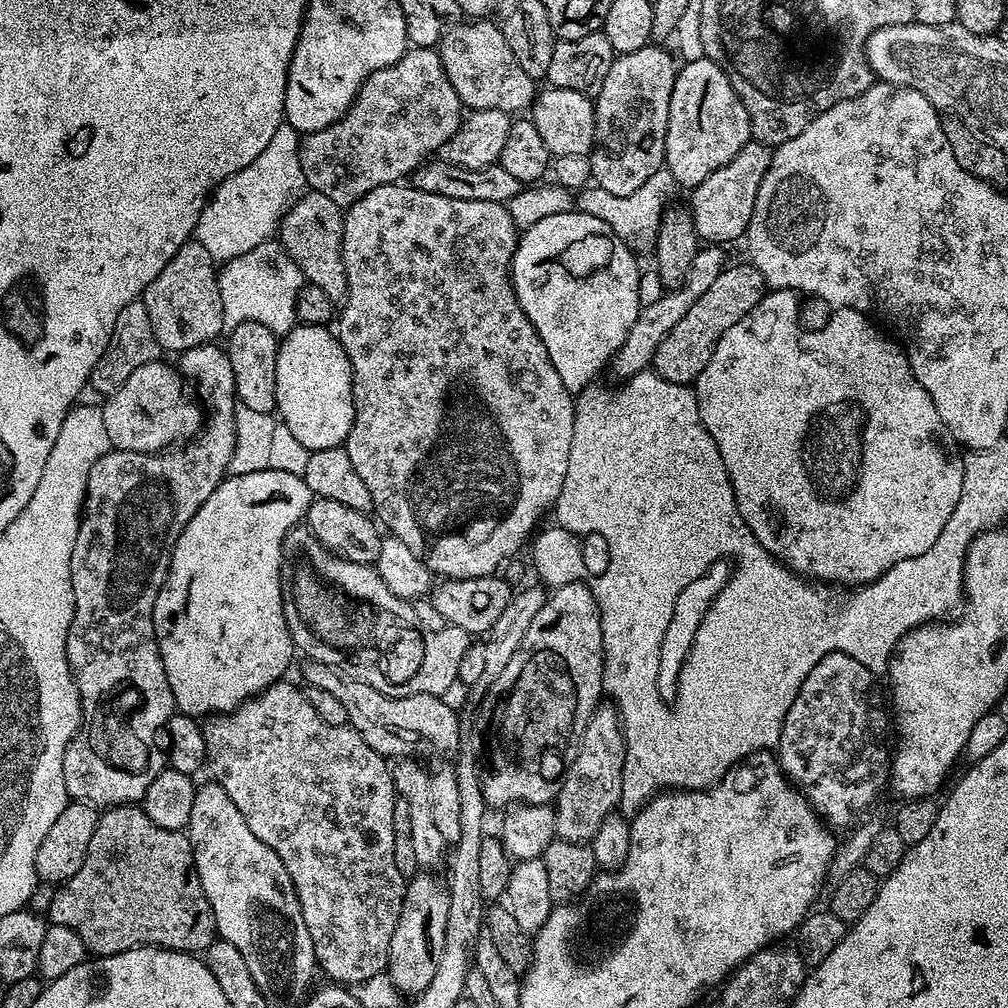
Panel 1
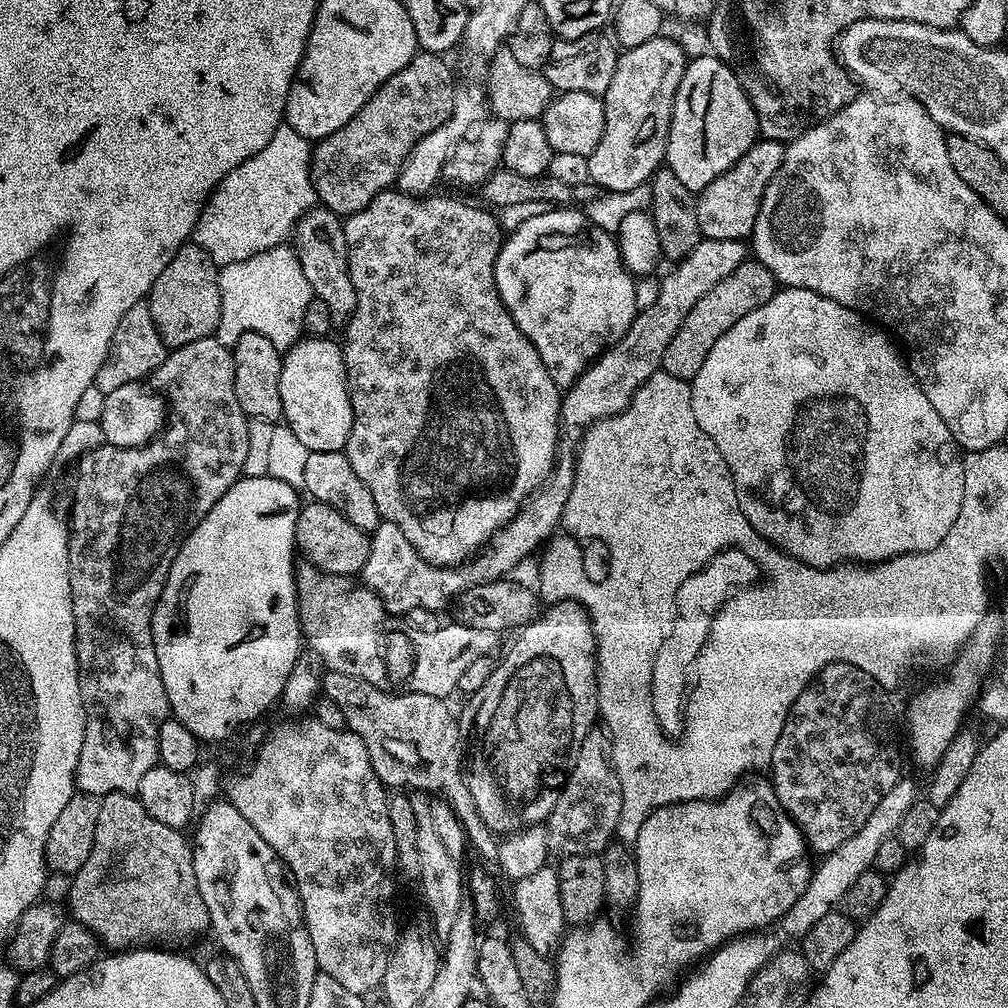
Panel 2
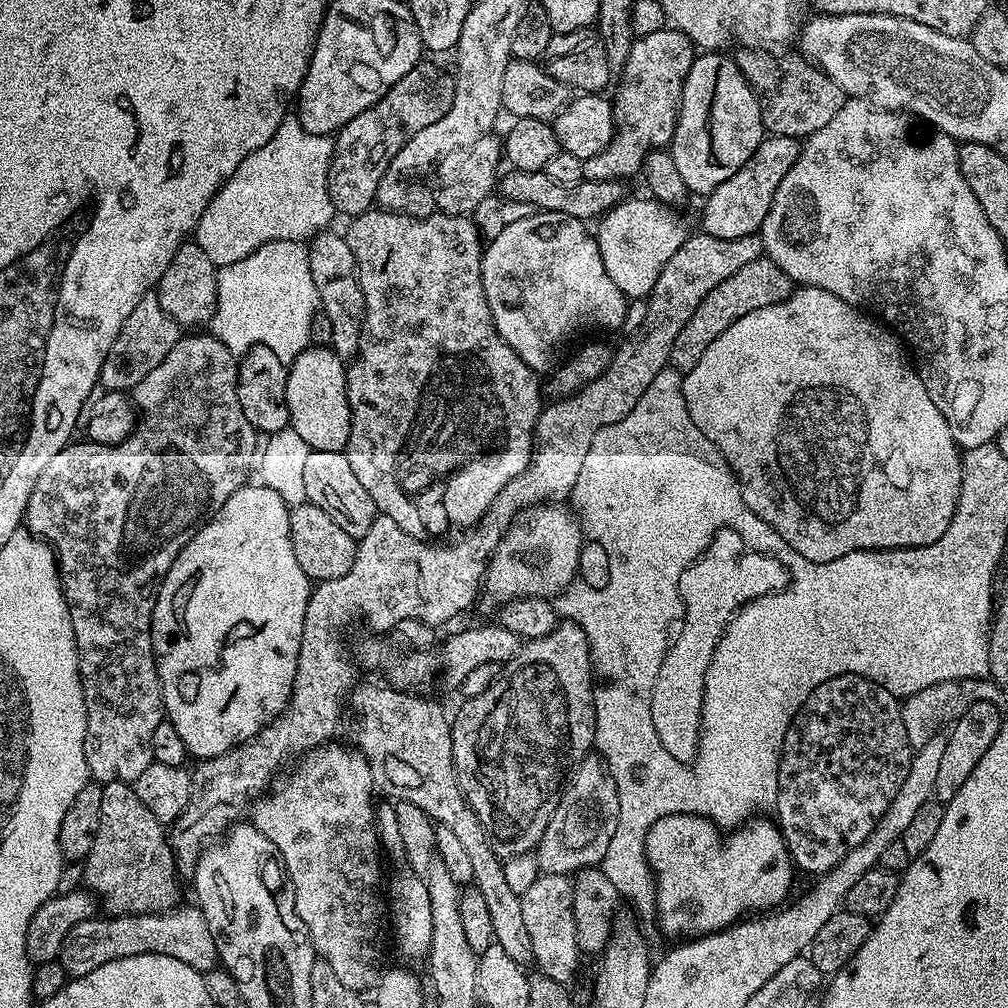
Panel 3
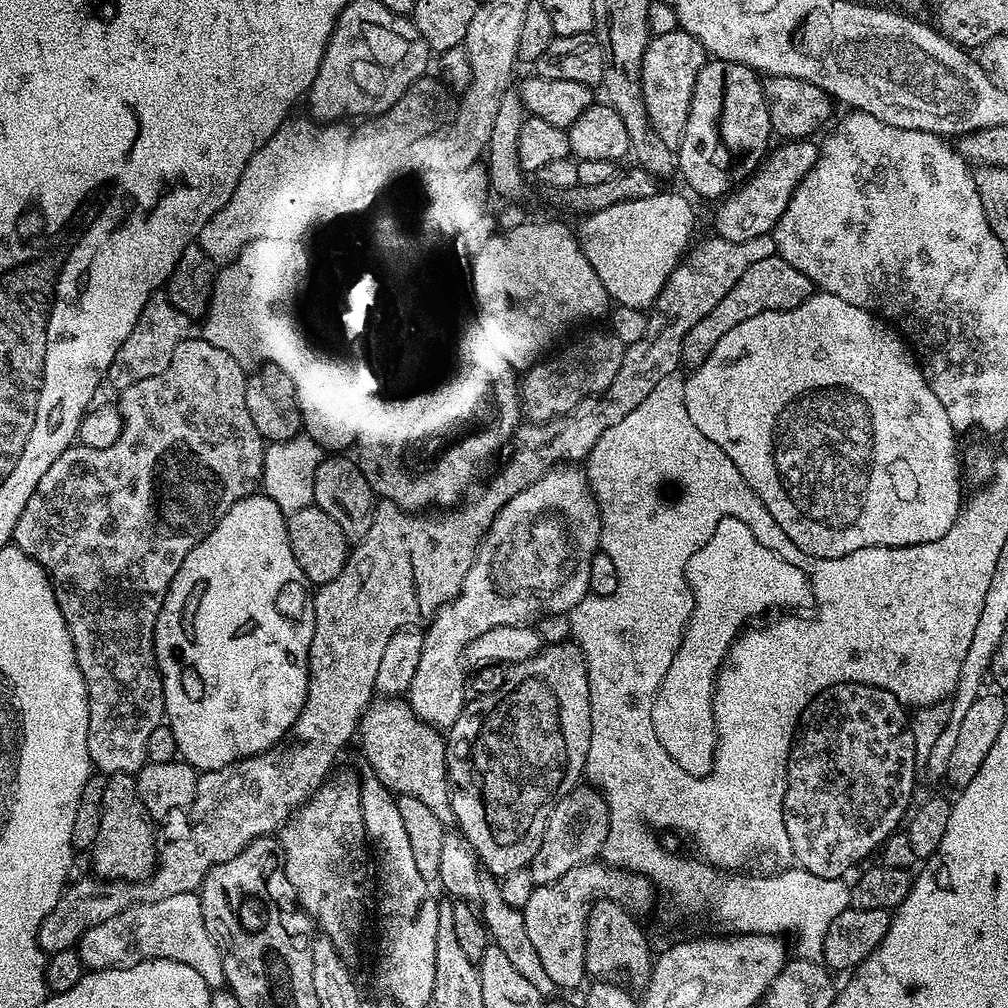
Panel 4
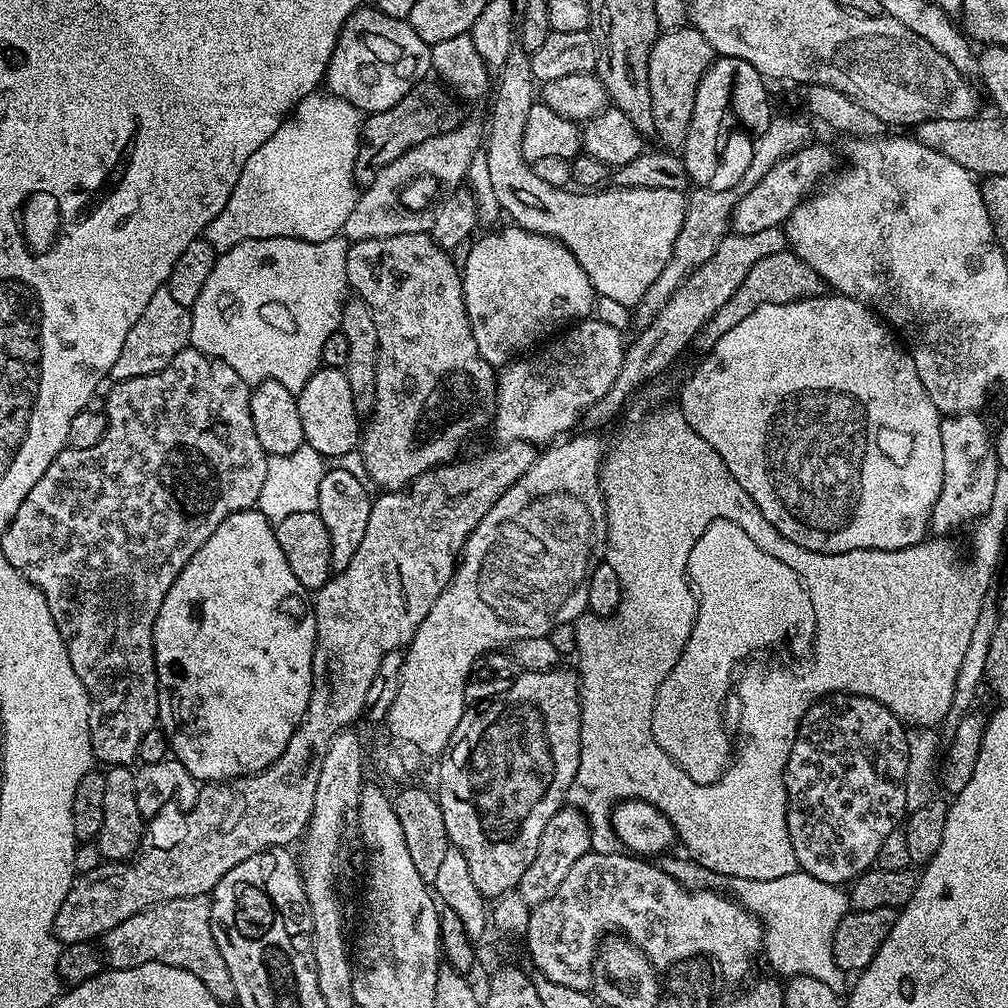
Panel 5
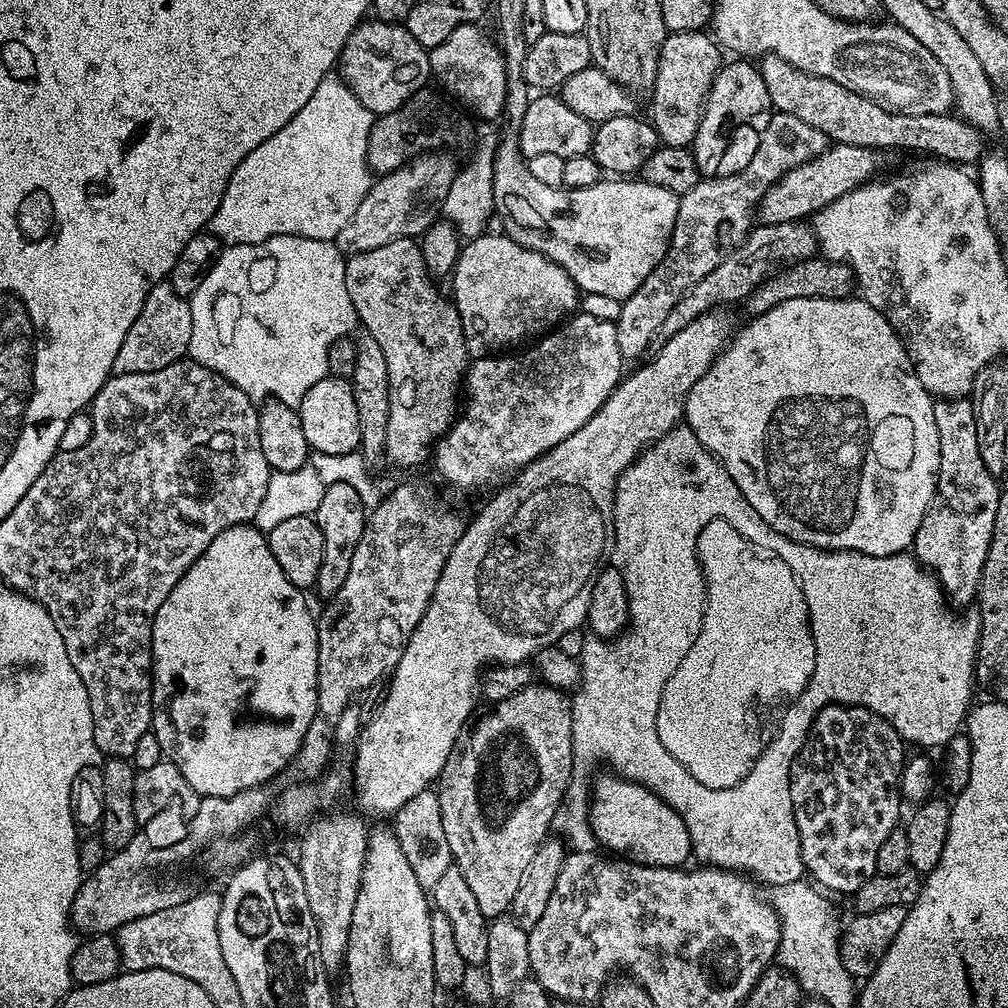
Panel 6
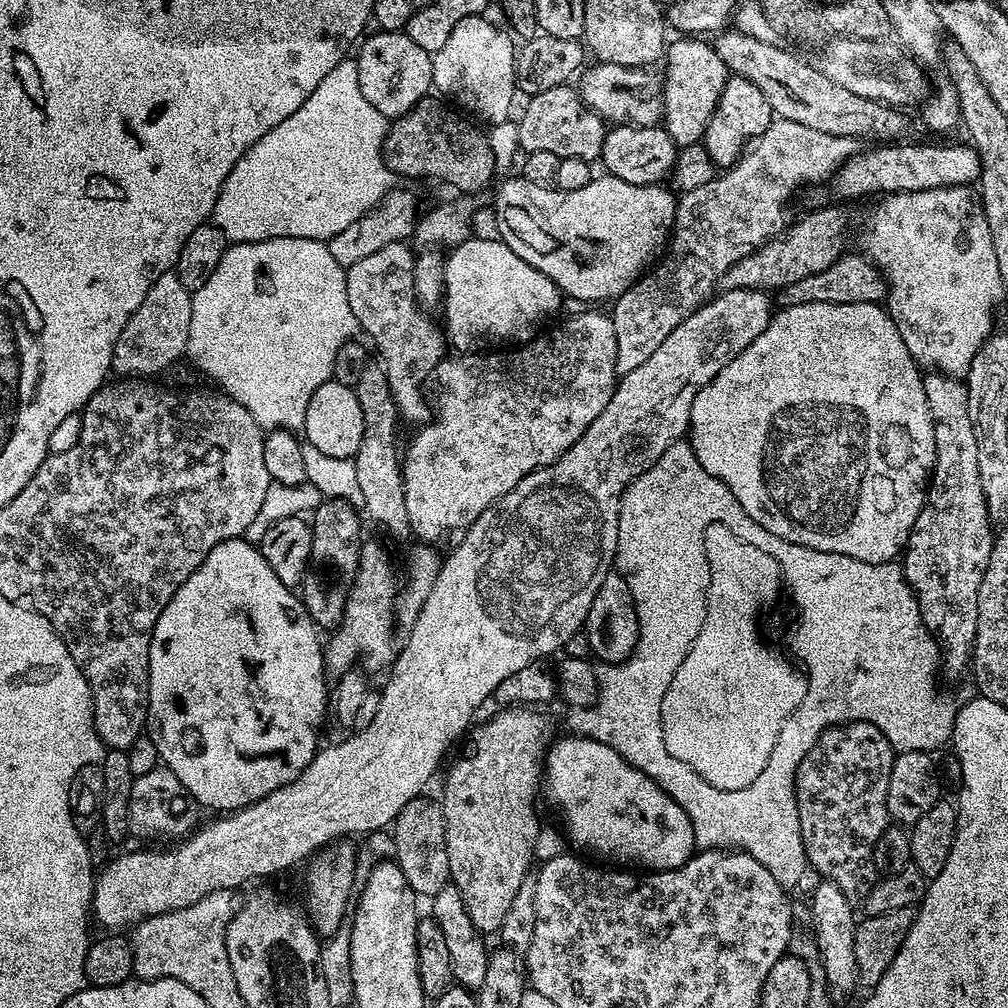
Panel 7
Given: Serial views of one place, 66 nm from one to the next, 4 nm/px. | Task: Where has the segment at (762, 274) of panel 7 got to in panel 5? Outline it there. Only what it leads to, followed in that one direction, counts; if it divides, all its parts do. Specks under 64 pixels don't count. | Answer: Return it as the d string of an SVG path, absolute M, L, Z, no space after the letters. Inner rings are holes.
M783 227L761 230L758 234L725 236L714 250L712 257L706 262L702 262L702 266L692 272L688 281L682 286L678 286L678 290L666 302L666 306L662 306L662 310L658 310L658 314L652 321L639 329L640 337L633 344L631 341L625 347L622 370L618 370L618 378L614 378L614 386L610 386L610 390L606 390L606 394L602 394L602 398L598 398L598 402L594 402L588 407L582 417L583 423L585 425L588 423L592 427L589 429L592 430L596 430L599 424L610 423L623 410L624 403L643 384L658 379L675 362L684 347L687 344L689 347L695 341L702 326L706 326L710 317L722 306L726 306L726 302L730 302L734 290L738 290L738 286L742 286L746 274L750 274L750 266L754 266L754 262L758 262L770 254L785 251L785 248Z

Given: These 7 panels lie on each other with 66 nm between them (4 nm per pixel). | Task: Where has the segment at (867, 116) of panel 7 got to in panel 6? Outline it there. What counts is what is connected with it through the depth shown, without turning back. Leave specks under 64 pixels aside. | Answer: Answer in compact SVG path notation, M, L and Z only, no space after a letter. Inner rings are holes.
M771 54L765 55L758 67L766 82L773 109L794 114L794 118L802 118L802 122L810 122L810 126L822 130L829 141L859 148L901 148L904 152L925 152L925 157L957 166L975 165L986 151L985 133L961 120L959 115L893 112L877 100L846 90L846 86L838 86L838 82L830 78L798 70L790 66L790 62Z

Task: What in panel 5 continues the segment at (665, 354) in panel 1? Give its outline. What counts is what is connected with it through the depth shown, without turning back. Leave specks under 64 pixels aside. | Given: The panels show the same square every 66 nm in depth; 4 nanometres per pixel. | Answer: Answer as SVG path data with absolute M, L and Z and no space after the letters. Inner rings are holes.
M790 250L770 254L766 258L754 262L754 266L750 266L750 274L746 274L742 286L738 286L738 290L734 290L730 302L726 302L726 306L718 309L706 322L706 326L702 326L702 330L694 341L694 348L697 348L700 354L706 354L712 349L714 342L718 342L718 338L722 338L722 334L726 334L726 330L738 326L738 322L742 322L742 318L748 317L749 314L754 314L754 310L758 310L758 306L809 300L815 296L823 296L825 292L824 279L814 270L810 270L810 266L806 266L806 262L802 262L802 258L798 258Z

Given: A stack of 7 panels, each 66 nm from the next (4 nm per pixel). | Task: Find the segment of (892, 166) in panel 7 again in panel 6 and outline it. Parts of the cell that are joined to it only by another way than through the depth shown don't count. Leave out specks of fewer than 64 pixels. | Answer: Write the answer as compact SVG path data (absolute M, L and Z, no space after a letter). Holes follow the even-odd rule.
M833 143L825 148L821 156L810 162L802 162L802 166L794 166L765 194L758 205L758 220L762 224L777 224L798 220L807 221L813 214L820 212L830 202L842 198L850 190L860 184L866 184L877 175L884 160L874 148L859 148L849 144Z

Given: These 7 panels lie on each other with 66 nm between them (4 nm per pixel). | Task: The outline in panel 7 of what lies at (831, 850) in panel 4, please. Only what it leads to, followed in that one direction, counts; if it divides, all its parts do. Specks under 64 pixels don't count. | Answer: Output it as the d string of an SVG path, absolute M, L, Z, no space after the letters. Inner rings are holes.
M854 720L851 724L834 724L825 728L824 733L814 742L814 746L802 758L796 771L796 801L798 802L798 822L802 830L802 846L813 869L817 868L825 880L833 880L846 894L854 906L863 905L868 891L878 879L872 855L874 842L890 827L890 817L886 806L886 790L890 790L890 770L897 758L897 751L874 726L865 720Z

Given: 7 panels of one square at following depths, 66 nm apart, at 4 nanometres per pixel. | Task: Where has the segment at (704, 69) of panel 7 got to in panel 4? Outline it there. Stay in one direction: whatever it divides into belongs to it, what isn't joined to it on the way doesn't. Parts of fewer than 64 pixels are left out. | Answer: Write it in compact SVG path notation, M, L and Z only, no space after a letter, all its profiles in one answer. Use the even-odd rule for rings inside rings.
M683 30L652 36L644 51L642 58L642 94L646 102L646 114L650 114L650 122L654 126L654 130L658 130L662 142L666 142L666 146L670 146L673 150L679 149L682 142L682 134L686 130L686 118L690 114L694 82L698 78L704 63L706 63L704 47L700 45L698 38L694 38L689 32Z

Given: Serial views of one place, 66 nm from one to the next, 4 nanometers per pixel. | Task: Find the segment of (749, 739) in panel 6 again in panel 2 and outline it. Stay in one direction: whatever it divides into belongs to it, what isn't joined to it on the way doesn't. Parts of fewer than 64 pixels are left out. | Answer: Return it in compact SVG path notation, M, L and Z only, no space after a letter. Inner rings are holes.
M723 548L710 558L710 562L706 562L697 572L690 574L690 578L686 578L682 586L678 586L676 617L670 626L670 634L666 634L666 642L662 642L662 646L658 646L658 654L654 654L652 671L654 718L660 723L660 728L665 734L673 734L672 732L676 734L681 731L685 701L689 698L690 673L700 656L703 644L708 640L715 616L737 589L755 584L757 580L757 566L742 549Z

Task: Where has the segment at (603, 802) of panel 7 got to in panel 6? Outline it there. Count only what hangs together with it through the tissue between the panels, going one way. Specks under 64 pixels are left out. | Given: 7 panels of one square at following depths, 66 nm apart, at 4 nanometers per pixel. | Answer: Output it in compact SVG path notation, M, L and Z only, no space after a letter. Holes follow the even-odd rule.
M607 774L593 779L590 784L590 803L588 821L592 823L592 835L597 845L605 844L609 853L632 861L633 864L645 864L651 868L678 868L687 865L692 856L690 834L686 830L686 822L666 802L646 790L641 784L625 780L623 776Z

